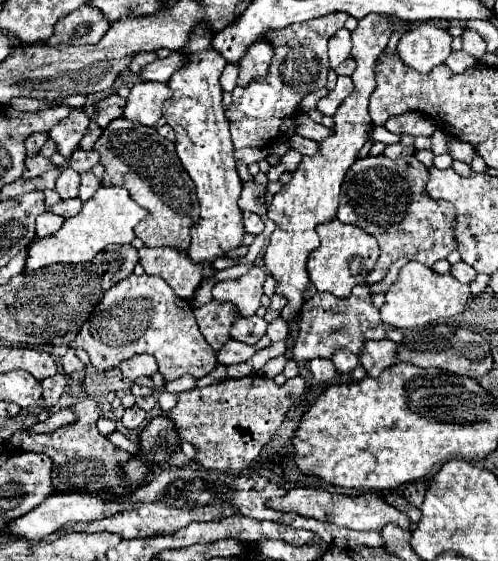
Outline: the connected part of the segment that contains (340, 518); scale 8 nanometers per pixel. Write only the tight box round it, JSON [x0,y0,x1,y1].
[269,487,411,531]

